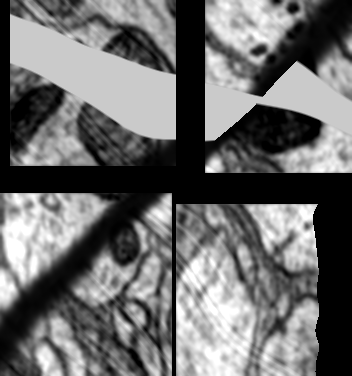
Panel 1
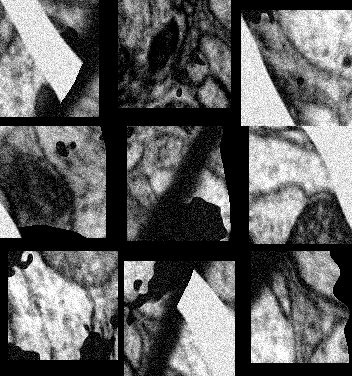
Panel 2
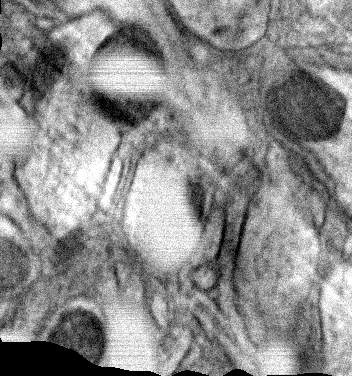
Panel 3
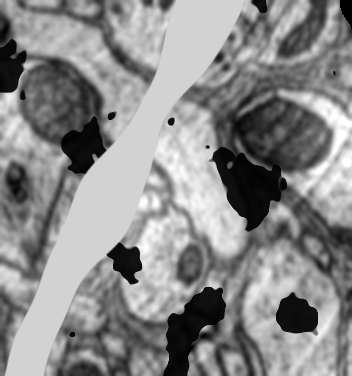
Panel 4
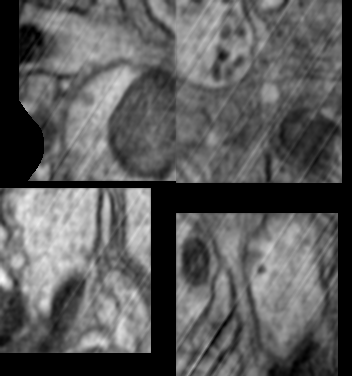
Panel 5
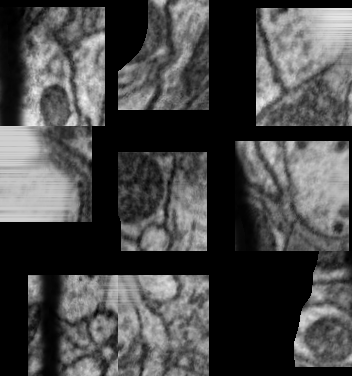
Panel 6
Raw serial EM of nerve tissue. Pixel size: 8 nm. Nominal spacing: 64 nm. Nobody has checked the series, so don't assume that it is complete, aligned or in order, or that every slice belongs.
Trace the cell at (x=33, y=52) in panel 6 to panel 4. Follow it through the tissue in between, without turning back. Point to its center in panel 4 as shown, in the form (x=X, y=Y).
(x=164, y=269)

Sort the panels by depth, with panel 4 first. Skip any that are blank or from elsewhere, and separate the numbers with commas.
4, 1, 3, 2, 5, 6

